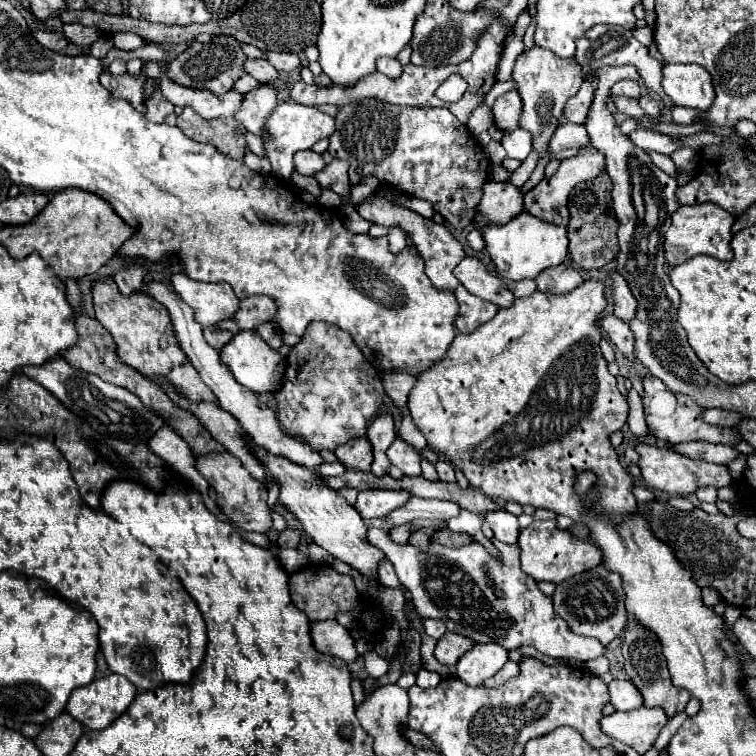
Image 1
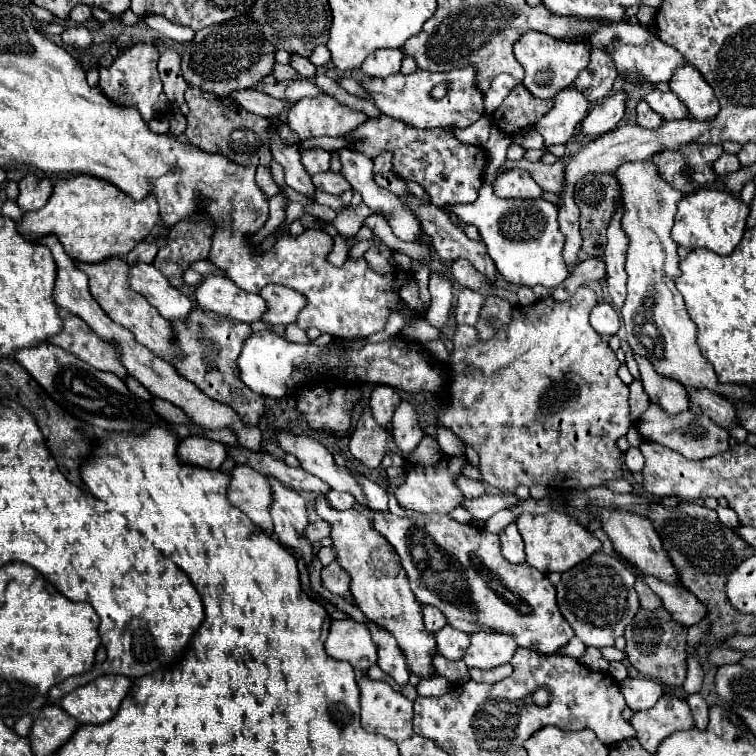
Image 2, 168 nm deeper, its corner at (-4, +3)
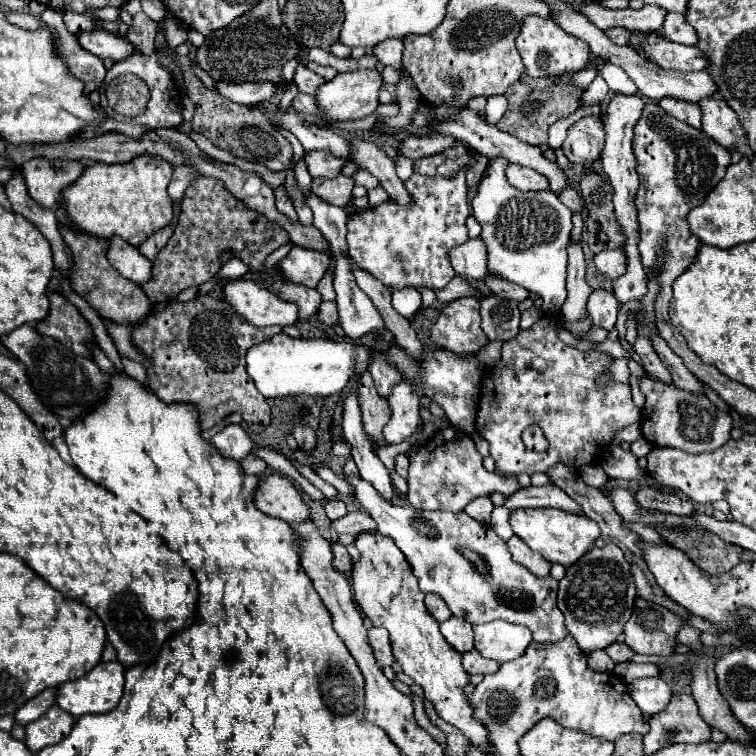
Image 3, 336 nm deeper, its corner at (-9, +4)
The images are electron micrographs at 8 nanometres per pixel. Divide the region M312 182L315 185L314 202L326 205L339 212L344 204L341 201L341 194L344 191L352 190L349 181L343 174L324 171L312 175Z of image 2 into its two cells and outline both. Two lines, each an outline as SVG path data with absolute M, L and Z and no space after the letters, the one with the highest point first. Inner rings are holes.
M324 171L322 173L317 173L312 175L312 182L315 185L315 188L322 189L322 192L334 195L341 196L344 191L352 190L349 181L345 179L343 174L333 173L333 171Z
M315 188L314 192L314 202L321 205L326 205L339 212L343 208L344 204L341 201L340 196L334 196L325 192L322 189Z

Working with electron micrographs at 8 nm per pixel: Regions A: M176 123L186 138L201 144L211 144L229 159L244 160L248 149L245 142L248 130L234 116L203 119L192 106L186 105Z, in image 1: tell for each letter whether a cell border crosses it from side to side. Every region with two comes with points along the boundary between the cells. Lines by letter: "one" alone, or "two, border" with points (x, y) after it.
A: one

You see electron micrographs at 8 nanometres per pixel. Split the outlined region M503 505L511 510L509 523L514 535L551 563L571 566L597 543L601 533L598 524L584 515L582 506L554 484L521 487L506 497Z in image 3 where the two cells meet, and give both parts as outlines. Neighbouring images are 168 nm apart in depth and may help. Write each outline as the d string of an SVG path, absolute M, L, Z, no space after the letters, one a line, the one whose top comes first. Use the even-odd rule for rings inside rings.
M554 484L521 487L516 493L506 497L503 505L511 511L518 508L555 508L576 515L584 515L582 506Z
M518 508L510 511L509 523L515 536L519 536L530 549L548 562L571 566L597 543L600 527L585 515L576 515L555 508Z

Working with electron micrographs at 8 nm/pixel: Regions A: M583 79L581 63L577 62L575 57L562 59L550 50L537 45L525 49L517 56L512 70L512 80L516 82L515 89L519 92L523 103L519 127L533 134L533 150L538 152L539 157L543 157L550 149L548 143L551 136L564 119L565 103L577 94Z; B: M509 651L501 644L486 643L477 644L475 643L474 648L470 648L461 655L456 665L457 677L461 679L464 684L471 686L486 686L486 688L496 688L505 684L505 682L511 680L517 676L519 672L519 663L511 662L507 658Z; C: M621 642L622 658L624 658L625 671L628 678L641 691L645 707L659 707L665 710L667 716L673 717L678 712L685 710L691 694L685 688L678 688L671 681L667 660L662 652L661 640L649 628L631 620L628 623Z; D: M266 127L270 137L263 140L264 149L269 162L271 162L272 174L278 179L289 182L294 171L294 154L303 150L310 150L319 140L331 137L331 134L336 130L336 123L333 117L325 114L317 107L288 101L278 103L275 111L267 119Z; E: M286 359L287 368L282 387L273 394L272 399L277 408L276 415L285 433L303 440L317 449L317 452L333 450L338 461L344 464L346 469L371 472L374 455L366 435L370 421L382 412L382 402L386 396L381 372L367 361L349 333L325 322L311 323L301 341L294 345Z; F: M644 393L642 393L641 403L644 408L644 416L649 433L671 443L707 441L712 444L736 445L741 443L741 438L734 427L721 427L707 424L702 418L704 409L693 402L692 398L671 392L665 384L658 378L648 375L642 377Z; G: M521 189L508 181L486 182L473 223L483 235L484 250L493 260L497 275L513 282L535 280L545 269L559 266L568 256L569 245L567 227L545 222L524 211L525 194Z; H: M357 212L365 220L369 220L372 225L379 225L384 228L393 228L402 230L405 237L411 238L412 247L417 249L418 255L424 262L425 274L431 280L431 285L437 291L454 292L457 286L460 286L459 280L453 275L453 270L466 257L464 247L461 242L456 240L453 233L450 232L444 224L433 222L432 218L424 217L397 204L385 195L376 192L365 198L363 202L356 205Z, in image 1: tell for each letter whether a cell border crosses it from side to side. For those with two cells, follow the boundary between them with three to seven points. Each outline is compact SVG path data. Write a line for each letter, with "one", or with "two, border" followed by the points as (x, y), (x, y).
A: one
B: two, border (508, 659), (495, 673), (482, 684)
C: one
D: one
E: two, border (365, 437), (349, 439), (333, 450)
F: one
G: two, border (523, 211), (512, 216), (504, 223), (486, 223), (478, 227)
H: one

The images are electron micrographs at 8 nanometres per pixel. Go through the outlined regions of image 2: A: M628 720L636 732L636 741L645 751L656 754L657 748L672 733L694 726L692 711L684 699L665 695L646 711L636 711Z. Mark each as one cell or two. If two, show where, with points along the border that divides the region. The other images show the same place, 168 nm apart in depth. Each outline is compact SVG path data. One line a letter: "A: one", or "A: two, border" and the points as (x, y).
A: one

